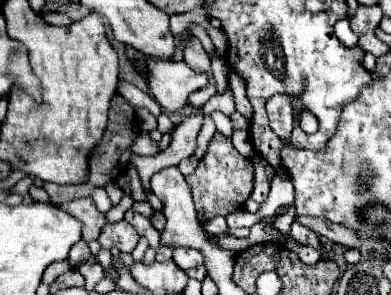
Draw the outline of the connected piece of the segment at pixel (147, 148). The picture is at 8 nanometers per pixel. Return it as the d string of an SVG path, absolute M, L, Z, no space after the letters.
M147 131L139 133L139 137L135 139L135 143L131 145L131 151L133 153L139 153L139 155L155 155L155 153L161 153L161 147L157 141L153 141L149 137Z

